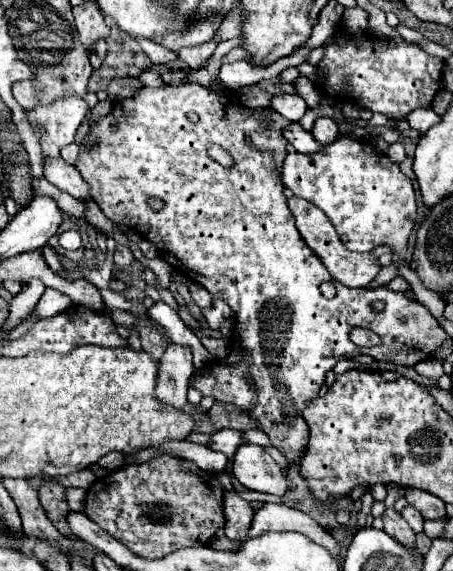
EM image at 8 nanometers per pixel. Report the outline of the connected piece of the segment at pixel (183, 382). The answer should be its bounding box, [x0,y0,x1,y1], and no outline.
[154,344,194,408]

